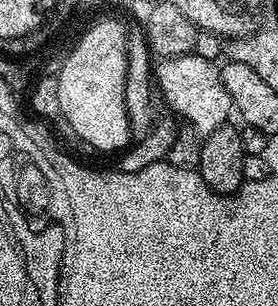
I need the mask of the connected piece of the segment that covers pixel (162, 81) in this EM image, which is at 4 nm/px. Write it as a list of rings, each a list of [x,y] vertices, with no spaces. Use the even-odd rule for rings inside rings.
[[[196,53],[159,59],[154,66],[154,80],[167,104],[180,114],[196,133],[207,136],[225,125],[232,114],[232,101],[221,82],[220,66]]]

